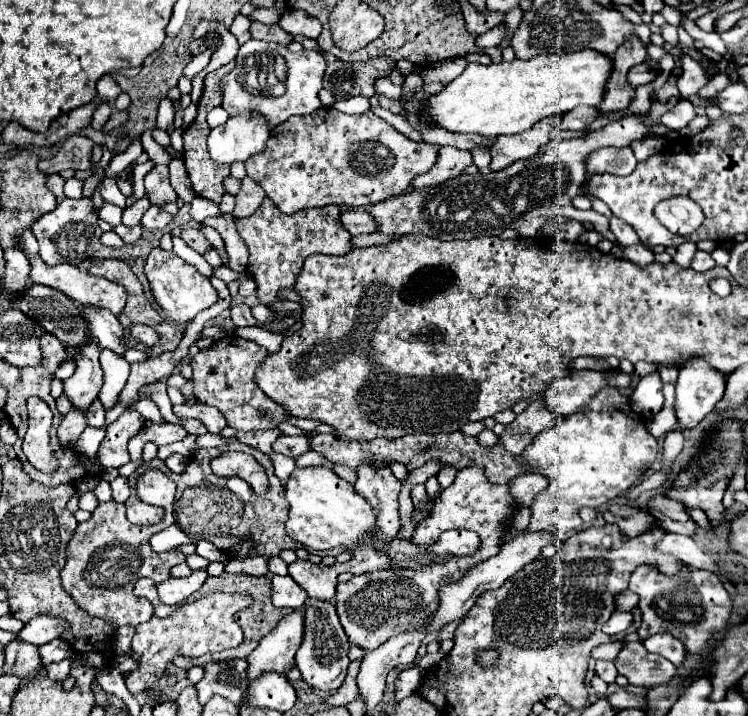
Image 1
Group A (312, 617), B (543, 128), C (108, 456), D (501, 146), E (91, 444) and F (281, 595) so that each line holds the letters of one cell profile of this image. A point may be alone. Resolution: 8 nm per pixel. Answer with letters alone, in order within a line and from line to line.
A
B D
C
E
F

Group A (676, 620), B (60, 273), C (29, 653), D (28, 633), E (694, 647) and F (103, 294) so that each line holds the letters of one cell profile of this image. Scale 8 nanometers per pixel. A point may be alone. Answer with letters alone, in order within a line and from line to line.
A E
B F
C
D

